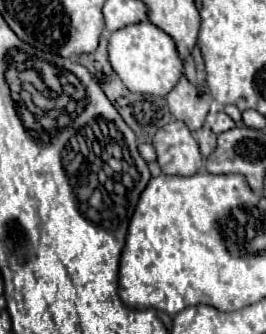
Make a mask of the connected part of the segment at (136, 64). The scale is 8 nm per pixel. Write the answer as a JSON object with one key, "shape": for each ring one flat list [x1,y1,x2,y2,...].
{"shape":[[149,20,125,26,111,34,109,62,123,84,135,94,167,96,183,76,183,60,177,52,175,40]]}

